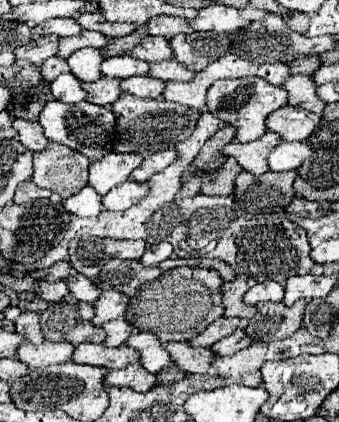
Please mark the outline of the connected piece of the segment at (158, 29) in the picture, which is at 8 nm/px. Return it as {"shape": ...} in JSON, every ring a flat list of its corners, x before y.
{"shape":[[158,16,148,22,148,34,150,36,162,36,170,40,176,34,190,34,192,28,184,18,170,18,170,16]]}

